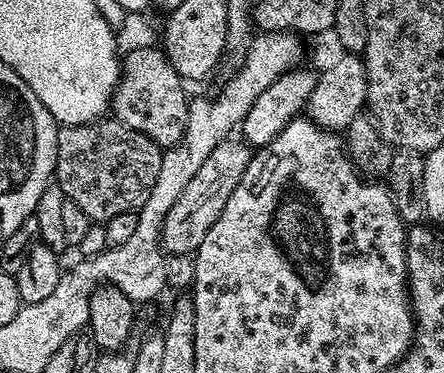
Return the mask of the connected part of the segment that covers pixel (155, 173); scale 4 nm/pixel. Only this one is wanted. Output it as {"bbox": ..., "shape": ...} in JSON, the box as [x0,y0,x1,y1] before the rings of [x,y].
{"bbox":[55,117,162,225],"shape":[[[102,117],[96,123],[84,123],[74,127],[61,127],[57,132],[57,169],[55,182],[63,189],[66,199],[75,201],[90,221],[104,225],[119,213],[140,211],[155,189],[155,177],[159,177],[162,148],[157,142],[112,117]]]}

